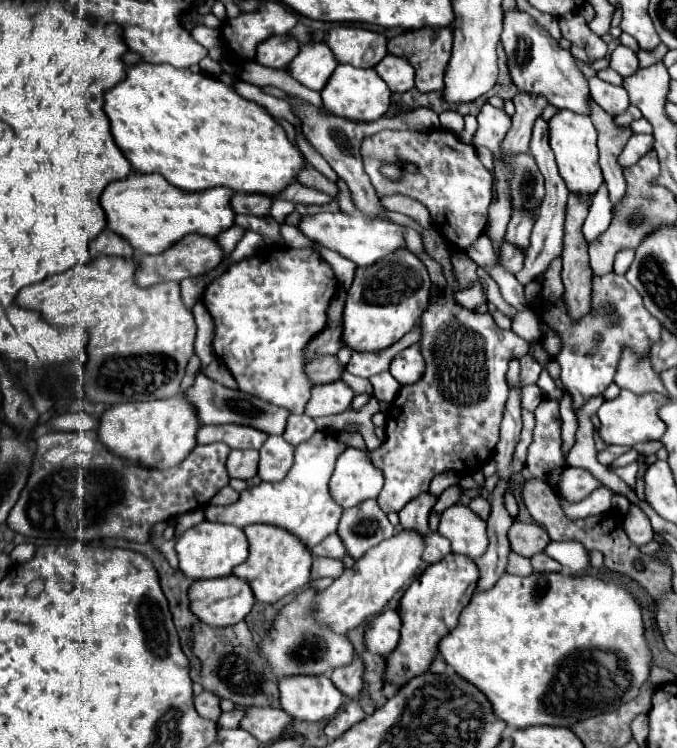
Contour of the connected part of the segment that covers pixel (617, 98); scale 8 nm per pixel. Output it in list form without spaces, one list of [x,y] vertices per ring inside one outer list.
[[[599,77],[589,79],[589,89],[591,97],[613,117],[621,115],[629,107],[629,97],[623,87],[615,87],[611,83],[601,81]]]

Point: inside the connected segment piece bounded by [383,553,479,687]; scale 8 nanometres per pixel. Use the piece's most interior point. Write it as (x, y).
(431, 606)

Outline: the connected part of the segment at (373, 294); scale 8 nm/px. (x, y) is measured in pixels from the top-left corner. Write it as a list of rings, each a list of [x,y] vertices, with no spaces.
[[[409,249],[395,251],[395,259],[391,255],[357,269],[343,309],[343,347],[353,351],[381,351],[393,345],[417,325],[421,313],[427,309],[429,295],[431,279],[427,267]]]

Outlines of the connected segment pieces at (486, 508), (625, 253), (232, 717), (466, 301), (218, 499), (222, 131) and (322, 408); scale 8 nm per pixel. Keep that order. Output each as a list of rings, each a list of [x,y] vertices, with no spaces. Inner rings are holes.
[[[477,497],[477,499],[473,499],[471,501],[471,505],[469,505],[481,519],[489,519],[489,513],[491,513],[491,505],[489,505],[489,501],[487,499],[483,499],[483,497]]]
[[[623,249],[619,255],[615,255],[615,269],[613,269],[613,271],[623,275],[623,273],[629,269],[633,257],[635,257],[635,251],[631,251],[631,249]]]
[[[235,707],[229,713],[223,713],[221,719],[219,719],[219,727],[223,727],[223,729],[235,729],[235,727],[239,727],[243,715],[245,715],[245,709],[239,711],[239,707]]]
[[[475,281],[473,287],[469,287],[469,289],[465,289],[465,291],[459,291],[459,293],[455,295],[455,299],[457,299],[459,305],[471,307],[471,309],[487,303],[487,295],[485,295],[485,291],[483,291],[483,287],[481,287],[479,281]]]
[[[227,485],[217,491],[217,495],[211,499],[211,505],[229,505],[229,503],[235,503],[235,499],[239,499],[239,493]]]
[[[137,63],[127,71],[125,81],[105,93],[103,109],[111,121],[113,139],[131,167],[141,173],[159,173],[171,185],[185,191],[227,187],[233,193],[269,195],[275,199],[291,183],[297,183],[299,173],[307,165],[301,149],[265,107],[241,97],[233,87],[205,73],[195,75],[189,69],[175,69],[171,65]]]
[[[333,381],[325,385],[315,385],[311,389],[311,399],[305,407],[305,415],[335,415],[349,409],[353,399],[353,391],[343,381]]]

